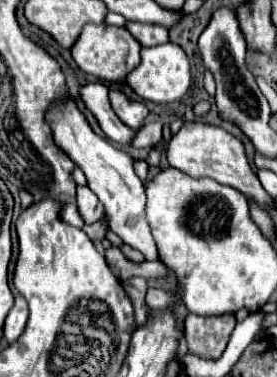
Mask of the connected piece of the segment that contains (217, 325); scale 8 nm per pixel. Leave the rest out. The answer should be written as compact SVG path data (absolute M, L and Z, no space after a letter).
M189 313L185 319L185 341L189 353L203 359L219 359L229 343L235 325L237 319L233 313L209 317Z

